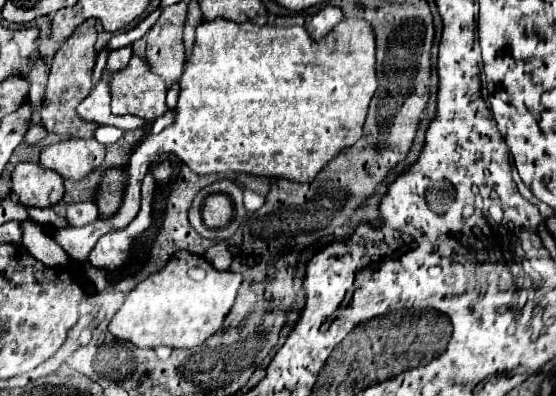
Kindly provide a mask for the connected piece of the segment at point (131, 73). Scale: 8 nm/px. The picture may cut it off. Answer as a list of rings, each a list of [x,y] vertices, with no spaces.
[[[135,55],[125,69],[121,69],[119,73],[113,73],[109,77],[109,89],[111,89],[111,113],[113,115],[137,115],[153,123],[157,117],[163,117],[167,113],[167,105],[165,105],[167,83],[151,71],[149,61],[143,57]]]

